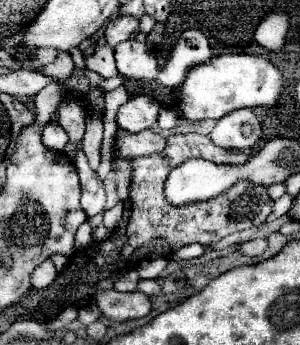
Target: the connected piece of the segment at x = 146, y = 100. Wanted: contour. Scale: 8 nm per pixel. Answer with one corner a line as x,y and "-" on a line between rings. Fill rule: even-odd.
137,94
132,96
118,110
118,126
128,132
140,132
156,124
160,112
160,103
149,95

